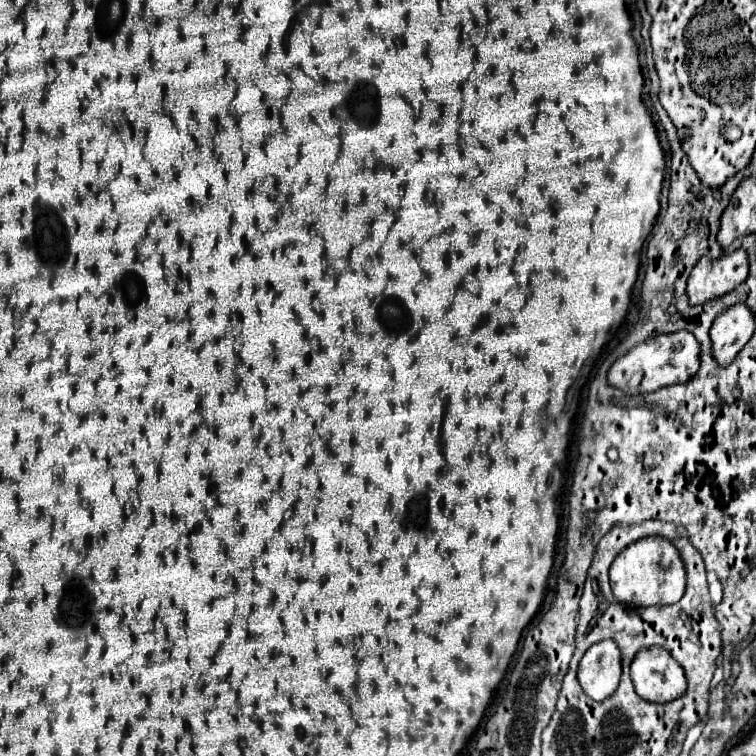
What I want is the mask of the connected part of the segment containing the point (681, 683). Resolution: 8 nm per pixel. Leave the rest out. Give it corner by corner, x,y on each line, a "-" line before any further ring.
643,648
631,662
635,692
649,702
671,702
685,694
687,678
681,664
665,648

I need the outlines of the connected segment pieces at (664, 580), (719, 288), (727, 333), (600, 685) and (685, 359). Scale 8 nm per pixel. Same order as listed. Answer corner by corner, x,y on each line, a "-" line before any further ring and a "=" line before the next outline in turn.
647,536
629,544
609,570
611,588
617,600
625,606
667,606
675,604
685,594
687,574
679,550
669,538
=
743,248
715,260
703,256
693,268
687,282
689,302
695,306
723,296
725,292
731,292
733,288
743,284
747,280
747,274
749,256
=
735,304
721,312
711,326
713,358
729,364
755,332
755,314
745,304
=
607,638
593,644
579,664
579,684
597,702
609,698
621,678
621,652
615,640
=
681,330
673,334
659,334
617,358
609,370
609,384
621,388
627,394
647,394
669,384
685,384
699,370
699,354
701,346
691,332

